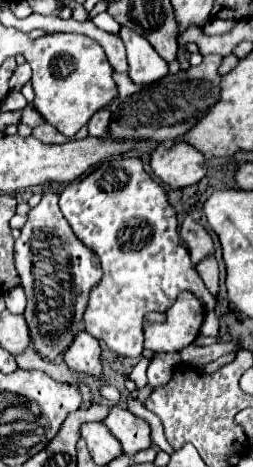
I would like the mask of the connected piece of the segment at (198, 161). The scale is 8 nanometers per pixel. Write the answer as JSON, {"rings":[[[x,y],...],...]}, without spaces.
{"rings":[[[175,142],[171,148],[159,146],[151,154],[151,168],[171,188],[197,184],[205,174],[205,156],[185,142]]]}

